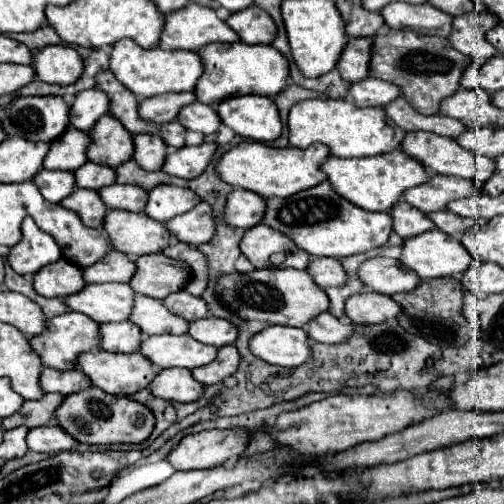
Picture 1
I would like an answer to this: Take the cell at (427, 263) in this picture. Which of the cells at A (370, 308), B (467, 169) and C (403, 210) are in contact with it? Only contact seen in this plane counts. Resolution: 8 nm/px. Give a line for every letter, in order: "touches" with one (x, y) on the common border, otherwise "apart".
A: apart
B: apart
C: touches (420, 233)

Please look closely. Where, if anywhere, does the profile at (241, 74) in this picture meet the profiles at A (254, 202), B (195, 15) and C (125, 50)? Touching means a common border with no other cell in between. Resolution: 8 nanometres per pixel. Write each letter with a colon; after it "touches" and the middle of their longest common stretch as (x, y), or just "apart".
A: apart
B: touches (218, 42)
C: touches (203, 69)

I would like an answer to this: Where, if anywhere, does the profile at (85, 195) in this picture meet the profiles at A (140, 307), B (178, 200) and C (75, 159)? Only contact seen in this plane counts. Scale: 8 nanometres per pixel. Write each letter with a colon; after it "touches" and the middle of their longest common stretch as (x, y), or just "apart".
A: apart
B: apart
C: apart

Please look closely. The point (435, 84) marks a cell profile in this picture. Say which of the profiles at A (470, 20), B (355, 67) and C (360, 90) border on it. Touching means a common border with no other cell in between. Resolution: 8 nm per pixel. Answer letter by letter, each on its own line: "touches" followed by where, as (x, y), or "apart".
A: touches (459, 51)
B: touches (371, 55)
C: touches (388, 82)

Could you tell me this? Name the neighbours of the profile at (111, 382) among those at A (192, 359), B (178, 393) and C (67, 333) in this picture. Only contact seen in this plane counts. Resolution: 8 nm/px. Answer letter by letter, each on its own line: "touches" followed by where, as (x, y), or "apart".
A: touches (149, 360)
B: touches (154, 377)
C: touches (84, 352)

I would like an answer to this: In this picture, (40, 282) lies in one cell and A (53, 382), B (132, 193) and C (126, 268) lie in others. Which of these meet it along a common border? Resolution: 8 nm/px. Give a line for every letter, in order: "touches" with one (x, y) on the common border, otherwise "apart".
A: apart
B: apart
C: touches (82, 277)

